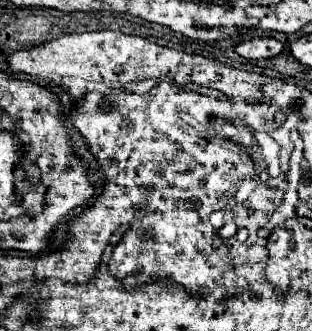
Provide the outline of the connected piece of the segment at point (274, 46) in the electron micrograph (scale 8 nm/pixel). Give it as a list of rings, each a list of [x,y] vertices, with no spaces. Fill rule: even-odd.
[[[260,37],[260,39],[250,39],[240,45],[236,45],[236,53],[246,59],[270,59],[280,55],[284,45],[272,37]]]

